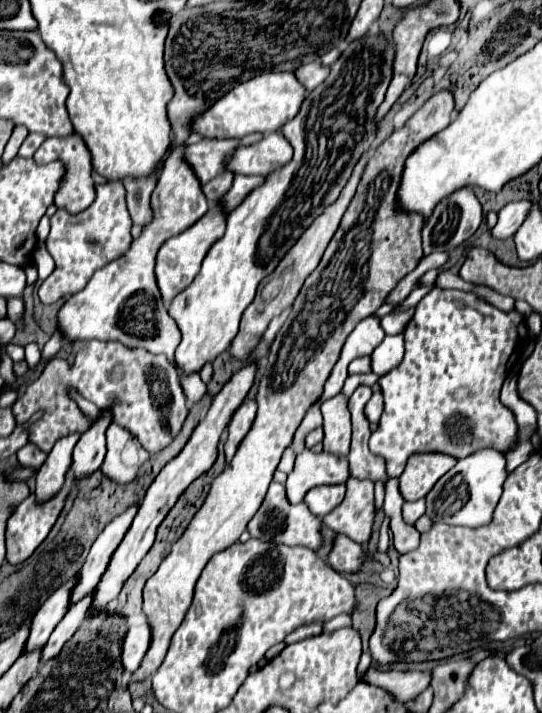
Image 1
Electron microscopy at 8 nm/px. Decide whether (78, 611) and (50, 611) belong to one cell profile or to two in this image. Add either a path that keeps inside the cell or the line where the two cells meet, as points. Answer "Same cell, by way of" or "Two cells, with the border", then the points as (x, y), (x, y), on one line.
Two cells, with the border (41, 650), (48, 642), (56, 625), (60, 624), (60, 621), (64, 618), (70, 607)

